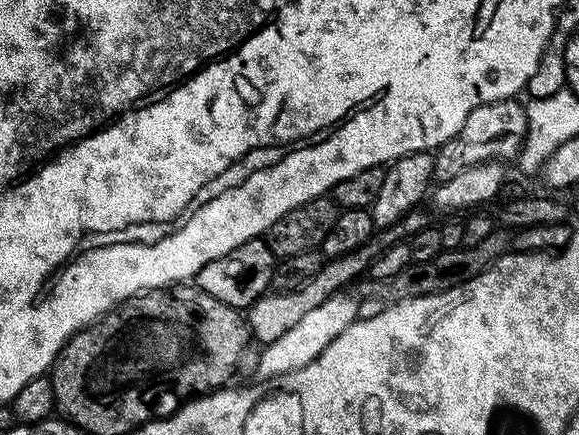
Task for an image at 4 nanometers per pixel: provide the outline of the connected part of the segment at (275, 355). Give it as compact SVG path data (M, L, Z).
M341 292L334 295L330 300L318 304L318 308L313 308L311 312L306 312L290 332L278 336L278 340L267 343L260 354L260 363L257 364L256 370L264 378L279 379L286 374L293 374L295 370L303 370L306 364L310 364L350 324L357 319L358 301L355 297L351 298L348 292Z

